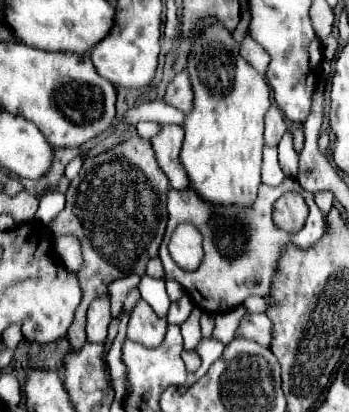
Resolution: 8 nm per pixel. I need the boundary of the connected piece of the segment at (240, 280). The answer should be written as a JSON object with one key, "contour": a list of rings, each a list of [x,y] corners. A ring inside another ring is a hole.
{"contour":[[[285,179],[285,193],[287,191],[297,191],[305,197],[307,205],[309,205],[309,219],[305,223],[305,227],[295,233],[295,235],[283,235],[283,231],[279,231],[273,221],[271,221],[271,211],[273,211],[273,203],[283,195],[283,185],[279,187],[269,187],[269,185],[261,185],[259,187],[259,195],[255,205],[249,209],[229,209],[229,207],[215,207],[213,209],[197,195],[193,193],[193,189],[169,189],[167,193],[167,211],[169,211],[169,221],[167,221],[167,233],[165,239],[161,243],[159,249],[159,257],[163,261],[167,279],[177,279],[187,295],[193,299],[193,303],[213,315],[225,313],[235,309],[237,305],[241,305],[249,295],[267,295],[269,293],[269,285],[271,285],[271,275],[275,273],[275,265],[281,253],[281,247],[285,241],[293,241],[297,247],[311,247],[315,245],[323,233],[325,233],[325,215],[323,211],[317,207],[313,193],[305,191],[295,179]],[[175,223],[191,223],[195,225],[201,235],[203,235],[203,249],[205,249],[205,257],[203,263],[197,271],[187,273],[181,271],[179,265],[175,265],[175,261],[169,255],[167,243],[169,237],[175,231]]]}

